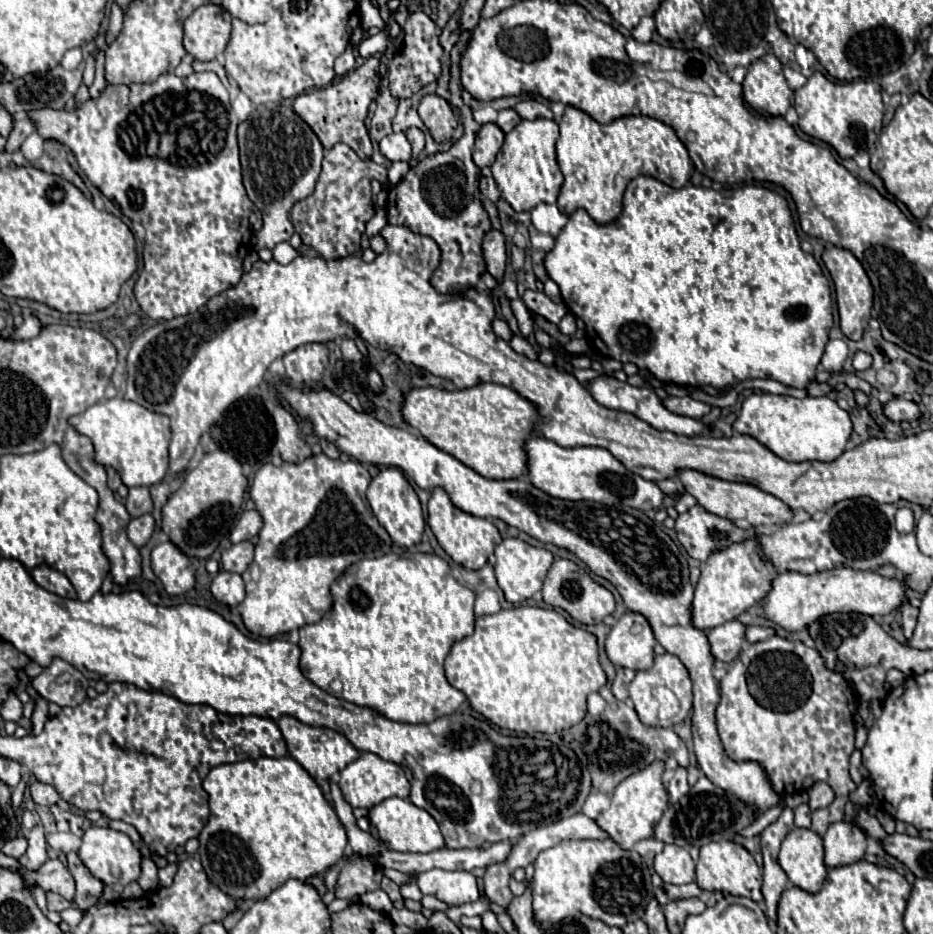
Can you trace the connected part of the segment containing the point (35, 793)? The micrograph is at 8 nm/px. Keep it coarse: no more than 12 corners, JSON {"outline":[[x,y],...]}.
{"outline":[[30,784],[30,796],[36,804],[56,804],[58,792],[50,784]]}

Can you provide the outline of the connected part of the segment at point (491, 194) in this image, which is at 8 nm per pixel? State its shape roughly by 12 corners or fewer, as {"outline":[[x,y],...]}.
{"outline":[[493,177],[480,178],[480,192],[494,203],[500,190]]}

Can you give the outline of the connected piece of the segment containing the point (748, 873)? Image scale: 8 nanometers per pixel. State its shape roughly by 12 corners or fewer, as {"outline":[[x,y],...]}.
{"outline":[[732,840],[700,848],[702,890],[762,902],[762,872]]}

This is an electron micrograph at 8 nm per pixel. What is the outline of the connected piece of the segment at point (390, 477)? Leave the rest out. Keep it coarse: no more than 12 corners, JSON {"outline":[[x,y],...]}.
{"outline":[[382,468],[366,490],[374,516],[398,546],[426,526],[420,500],[398,468]]}

